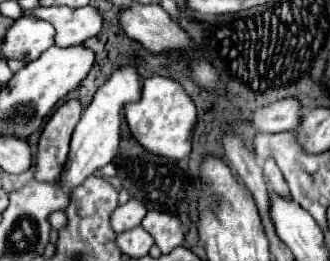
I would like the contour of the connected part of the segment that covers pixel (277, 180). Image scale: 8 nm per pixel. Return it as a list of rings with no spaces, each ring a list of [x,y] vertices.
[[[268,159],[264,169],[265,177],[270,183],[270,190],[274,194],[284,196],[285,198],[291,198],[288,185],[284,180],[282,173],[273,159]]]

